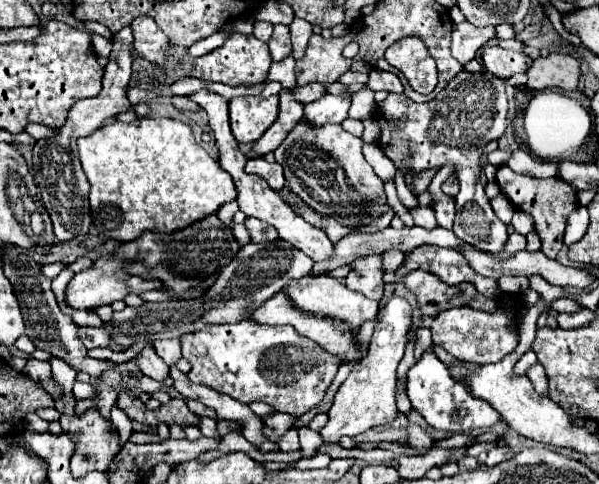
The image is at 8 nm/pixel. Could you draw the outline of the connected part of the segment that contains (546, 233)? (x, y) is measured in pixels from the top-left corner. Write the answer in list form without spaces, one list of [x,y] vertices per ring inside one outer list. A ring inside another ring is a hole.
[[[501,165],[497,169],[497,185],[501,189],[501,193],[521,211],[525,211],[527,215],[533,217],[535,223],[535,231],[541,237],[541,251],[555,259],[555,255],[559,253],[559,249],[563,247],[563,235],[565,235],[565,225],[569,215],[577,209],[577,191],[575,187],[567,185],[567,181],[559,179],[559,177],[551,177],[551,179],[537,179],[537,177],[529,177],[529,175],[519,175],[513,173],[509,167]]]

